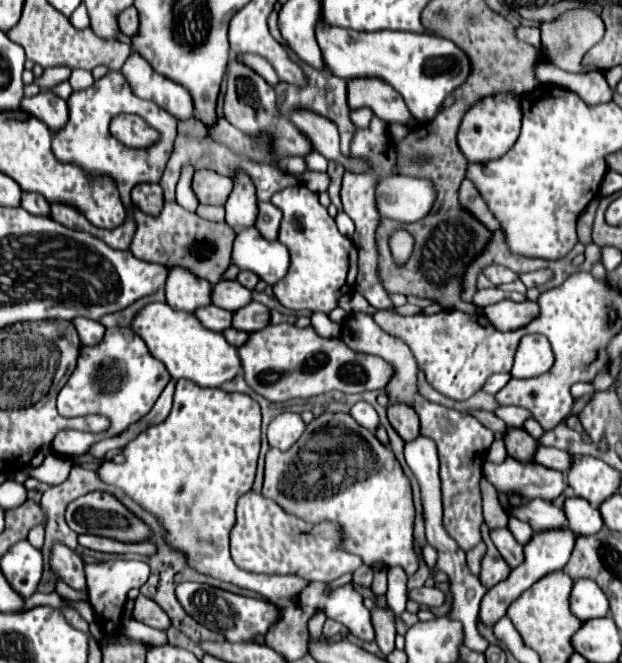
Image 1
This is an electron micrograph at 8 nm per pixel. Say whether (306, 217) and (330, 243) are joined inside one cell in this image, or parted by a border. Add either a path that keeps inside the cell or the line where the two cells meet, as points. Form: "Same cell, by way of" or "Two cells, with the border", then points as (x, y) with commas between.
Same cell, by way of (321, 228)

